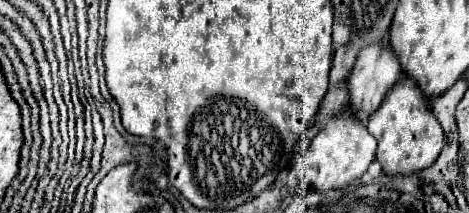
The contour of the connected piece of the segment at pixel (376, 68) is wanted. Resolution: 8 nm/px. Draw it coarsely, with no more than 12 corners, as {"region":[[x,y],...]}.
{"region":[[382,43],[364,47],[350,81],[364,121],[398,81],[400,61]]}

